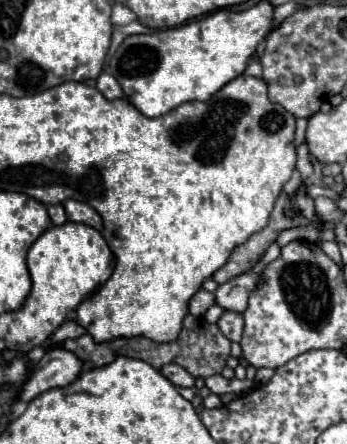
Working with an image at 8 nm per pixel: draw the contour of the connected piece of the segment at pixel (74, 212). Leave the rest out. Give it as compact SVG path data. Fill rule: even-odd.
M69 198L69 200L63 202L63 206L65 206L65 212L67 212L67 220L69 222L81 222L81 224L93 226L95 230L101 230L103 228L101 216L89 204Z

